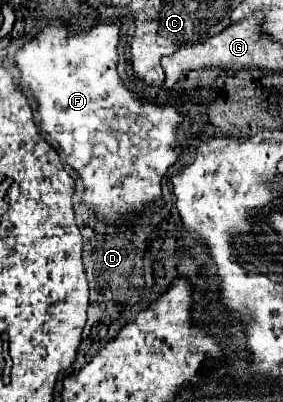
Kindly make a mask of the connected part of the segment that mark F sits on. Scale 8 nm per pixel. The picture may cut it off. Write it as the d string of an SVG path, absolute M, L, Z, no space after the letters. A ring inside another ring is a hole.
M52 22L32 42L28 42L18 54L16 64L22 70L22 86L28 86L38 100L40 124L62 148L66 162L80 174L84 182L82 202L90 214L118 220L126 212L144 210L152 202L160 200L160 180L168 166L178 158L176 126L182 120L172 106L158 108L144 100L138 100L118 78L118 24L98 24L88 32L74 34L66 26Z

